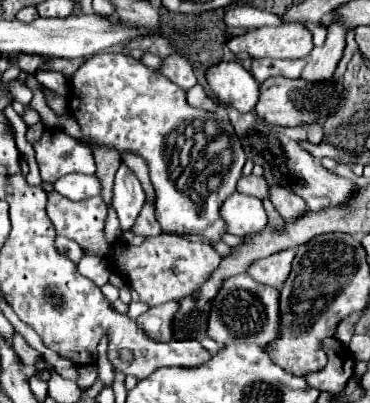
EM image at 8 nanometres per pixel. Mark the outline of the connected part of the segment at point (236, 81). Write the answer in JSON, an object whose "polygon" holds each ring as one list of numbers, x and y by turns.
{"polygon":[[222,60,208,68,206,80,216,102,240,112,252,112,258,102,258,82,238,60]]}

